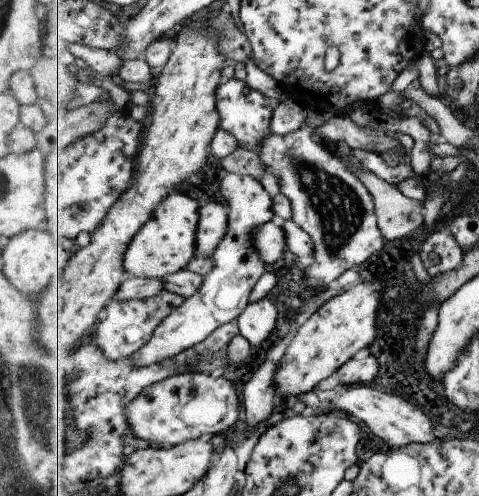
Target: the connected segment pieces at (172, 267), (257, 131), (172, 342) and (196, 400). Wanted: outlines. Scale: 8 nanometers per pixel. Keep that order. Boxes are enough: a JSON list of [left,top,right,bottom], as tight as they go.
[[125,192,199,279],[218,78,274,153],[132,173,276,366],[127,371,241,449]]

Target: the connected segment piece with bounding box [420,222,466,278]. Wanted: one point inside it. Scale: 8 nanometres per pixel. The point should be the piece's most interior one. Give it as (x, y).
(440, 253)

